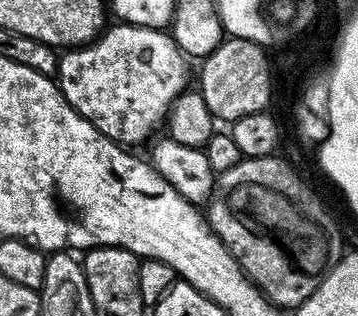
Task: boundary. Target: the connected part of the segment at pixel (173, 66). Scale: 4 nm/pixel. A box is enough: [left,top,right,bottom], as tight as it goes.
[56,22,190,146]

